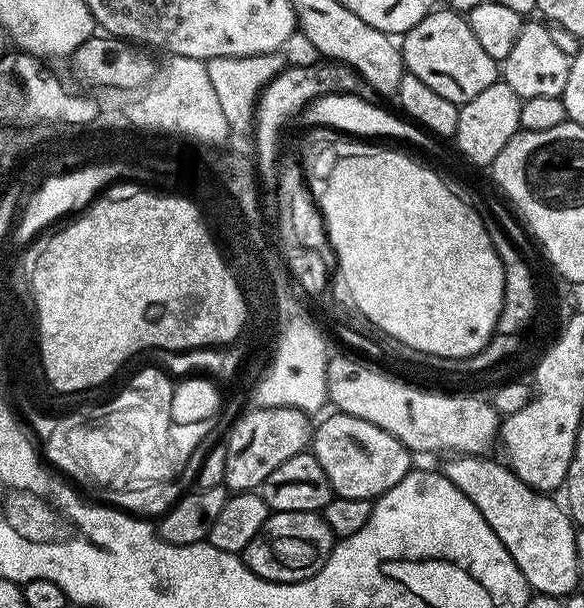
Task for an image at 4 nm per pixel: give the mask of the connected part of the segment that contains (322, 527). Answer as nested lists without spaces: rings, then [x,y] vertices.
[[[271,512],[264,522],[260,534],[248,542],[241,552],[242,561],[257,576],[271,580],[277,584],[291,584],[312,578],[328,562],[328,554],[332,554],[336,537],[317,512]]]

